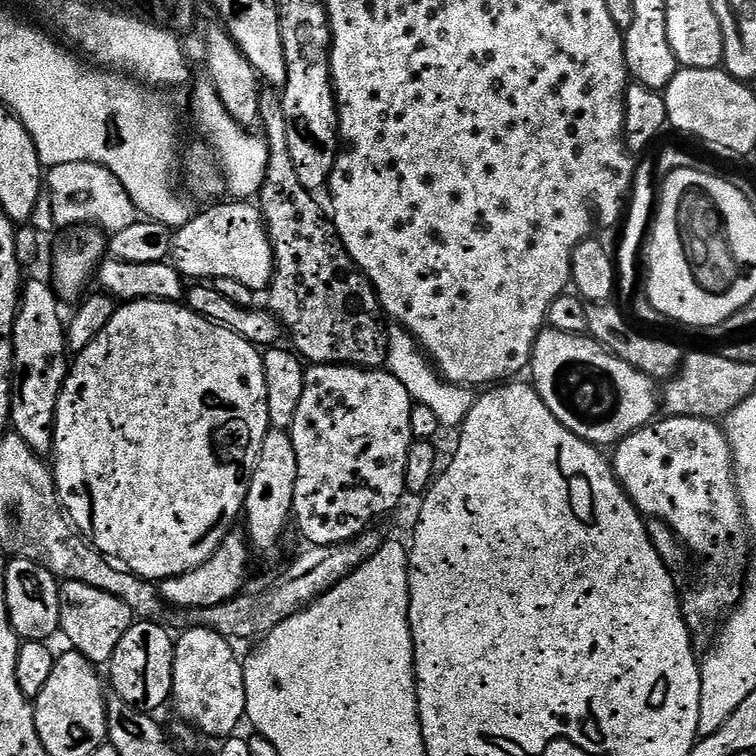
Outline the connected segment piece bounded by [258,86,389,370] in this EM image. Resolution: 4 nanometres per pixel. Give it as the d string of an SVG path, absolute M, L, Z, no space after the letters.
M271 86L261 87L260 90L260 124L262 135L268 141L269 154L266 178L258 193L258 207L266 214L272 251L276 253L276 271L266 292L267 311L280 320L287 335L288 332L292 335L291 347L309 365L350 364L357 368L383 369L388 358L389 329L384 328L386 313L380 307L380 299L372 289L371 282L350 258L346 246L336 233L336 225L332 223L329 213L325 209L323 212L316 201L317 197L308 192L306 186L302 186L286 142L284 102L281 93Z

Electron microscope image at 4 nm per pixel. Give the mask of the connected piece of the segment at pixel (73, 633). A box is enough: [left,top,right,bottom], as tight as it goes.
[60,581,134,666]

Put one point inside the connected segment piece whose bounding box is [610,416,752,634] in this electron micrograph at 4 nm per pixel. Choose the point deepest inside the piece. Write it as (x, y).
(679, 470)

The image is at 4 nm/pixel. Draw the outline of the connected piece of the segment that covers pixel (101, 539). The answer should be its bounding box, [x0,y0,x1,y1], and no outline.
[50,300,269,580]

